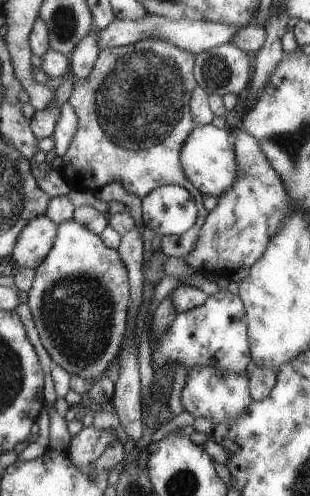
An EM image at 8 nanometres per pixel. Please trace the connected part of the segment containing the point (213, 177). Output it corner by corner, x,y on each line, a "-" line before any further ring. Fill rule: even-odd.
211,123
193,128
188,134
180,150
180,165
188,181
200,191
202,195
219,197
235,184
237,162
234,146
229,144
229,136
224,129
218,129

